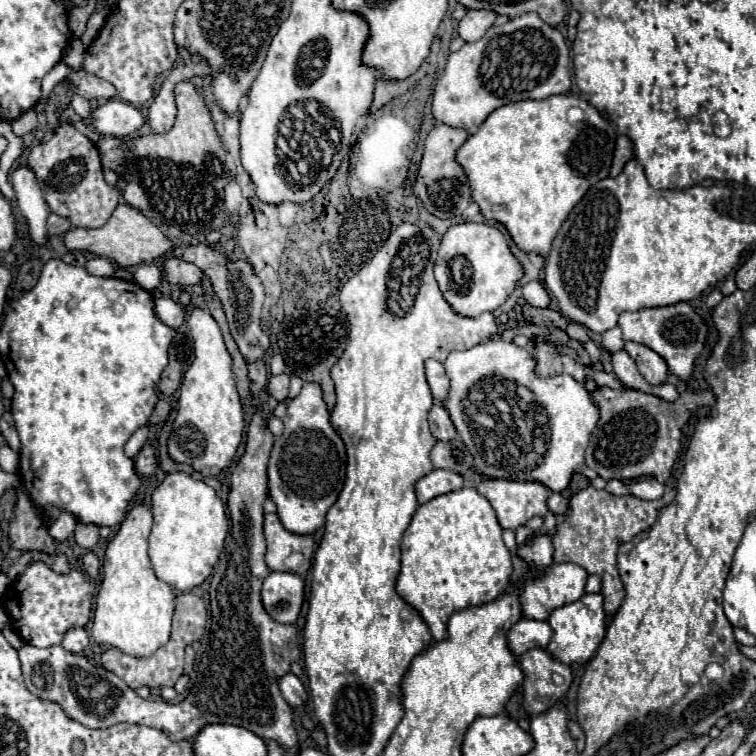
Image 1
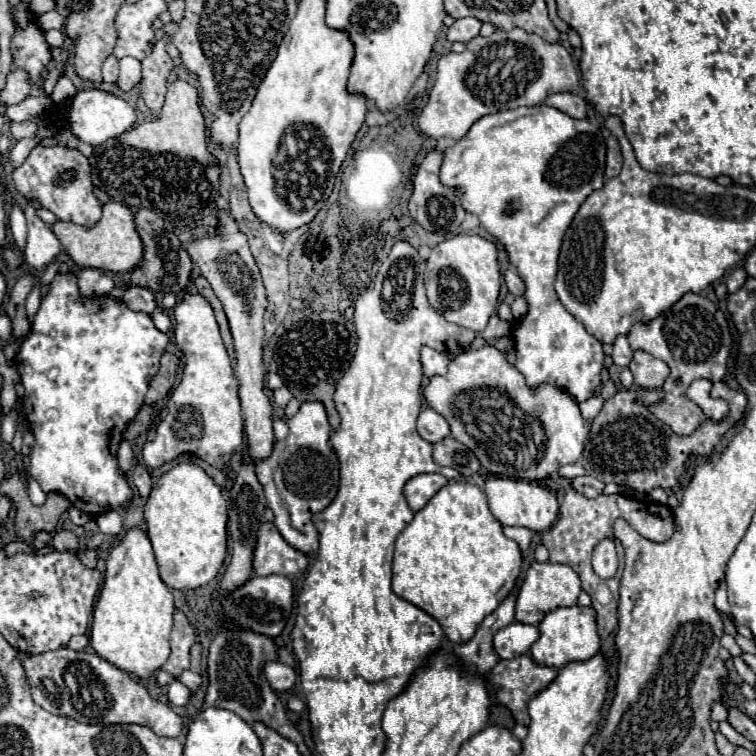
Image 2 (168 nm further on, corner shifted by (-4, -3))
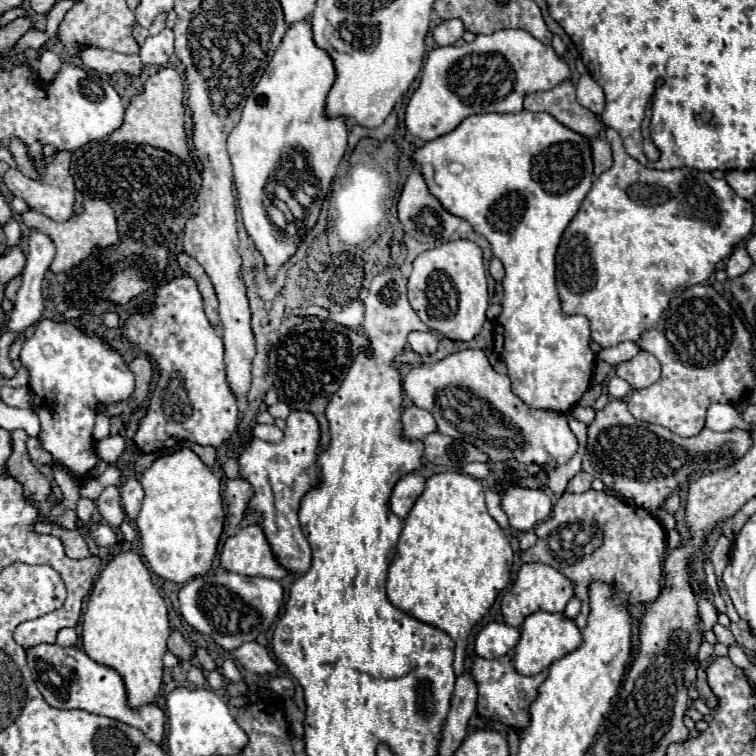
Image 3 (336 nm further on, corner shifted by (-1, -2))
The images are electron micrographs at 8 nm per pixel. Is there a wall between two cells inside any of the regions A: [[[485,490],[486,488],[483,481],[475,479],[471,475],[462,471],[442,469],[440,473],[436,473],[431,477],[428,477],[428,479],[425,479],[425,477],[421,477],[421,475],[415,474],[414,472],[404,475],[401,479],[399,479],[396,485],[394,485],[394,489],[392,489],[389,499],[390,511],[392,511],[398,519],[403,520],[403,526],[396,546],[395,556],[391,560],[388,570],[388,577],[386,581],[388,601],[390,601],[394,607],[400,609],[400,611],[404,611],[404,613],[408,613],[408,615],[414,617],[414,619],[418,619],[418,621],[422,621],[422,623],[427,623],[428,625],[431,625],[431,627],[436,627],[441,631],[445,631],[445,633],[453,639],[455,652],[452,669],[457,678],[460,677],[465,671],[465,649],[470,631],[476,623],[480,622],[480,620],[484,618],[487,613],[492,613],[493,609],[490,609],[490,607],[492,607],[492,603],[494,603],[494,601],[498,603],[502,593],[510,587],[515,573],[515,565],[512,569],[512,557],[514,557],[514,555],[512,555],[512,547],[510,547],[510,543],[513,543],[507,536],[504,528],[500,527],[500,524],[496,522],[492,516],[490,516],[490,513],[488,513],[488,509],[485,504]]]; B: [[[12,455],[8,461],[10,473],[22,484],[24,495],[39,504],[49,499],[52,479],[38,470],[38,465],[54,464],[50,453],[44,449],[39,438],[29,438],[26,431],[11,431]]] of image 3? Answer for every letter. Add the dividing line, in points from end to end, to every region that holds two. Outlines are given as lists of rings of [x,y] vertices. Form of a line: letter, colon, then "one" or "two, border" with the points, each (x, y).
A: two, border (425, 479), (421, 492), (406, 516), (402, 519)
B: two, border (29, 438), (26, 441), (26, 449), (30, 460), (36, 466)

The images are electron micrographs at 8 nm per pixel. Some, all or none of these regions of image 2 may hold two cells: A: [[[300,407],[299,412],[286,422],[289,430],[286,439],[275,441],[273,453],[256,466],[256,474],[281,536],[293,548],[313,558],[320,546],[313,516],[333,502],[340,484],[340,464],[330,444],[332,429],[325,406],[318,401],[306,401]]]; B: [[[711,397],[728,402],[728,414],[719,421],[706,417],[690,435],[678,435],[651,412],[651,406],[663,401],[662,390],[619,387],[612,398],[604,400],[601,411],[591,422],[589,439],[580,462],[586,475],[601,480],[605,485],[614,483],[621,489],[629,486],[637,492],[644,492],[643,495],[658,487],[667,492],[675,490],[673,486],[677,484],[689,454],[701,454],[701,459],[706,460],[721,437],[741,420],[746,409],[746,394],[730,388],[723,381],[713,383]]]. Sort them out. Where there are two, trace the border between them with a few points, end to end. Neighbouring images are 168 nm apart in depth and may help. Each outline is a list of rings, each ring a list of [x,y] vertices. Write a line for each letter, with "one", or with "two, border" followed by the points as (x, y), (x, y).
A: one
B: one

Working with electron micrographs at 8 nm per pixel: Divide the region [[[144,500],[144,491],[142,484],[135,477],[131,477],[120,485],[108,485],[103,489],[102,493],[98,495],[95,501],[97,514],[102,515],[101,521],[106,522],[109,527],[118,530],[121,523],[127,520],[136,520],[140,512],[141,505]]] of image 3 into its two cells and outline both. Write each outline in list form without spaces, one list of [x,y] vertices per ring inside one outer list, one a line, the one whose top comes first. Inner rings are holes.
[[[131,477],[122,484],[121,487],[121,506],[126,512],[127,520],[136,520],[144,500],[142,484],[135,477]]]
[[[108,485],[95,501],[95,505],[97,505],[96,512],[97,514],[100,512],[102,515],[101,521],[106,522],[109,527],[115,530],[118,530],[127,517],[124,508],[121,506],[121,498],[120,485]]]

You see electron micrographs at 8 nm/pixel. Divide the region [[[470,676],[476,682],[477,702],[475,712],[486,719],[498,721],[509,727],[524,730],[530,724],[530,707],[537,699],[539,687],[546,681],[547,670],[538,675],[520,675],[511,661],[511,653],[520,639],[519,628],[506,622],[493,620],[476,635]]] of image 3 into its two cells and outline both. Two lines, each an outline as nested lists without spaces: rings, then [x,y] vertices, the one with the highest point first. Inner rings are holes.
[[[493,620],[476,635],[474,652],[483,659],[498,659],[511,655],[520,639],[519,628]]]
[[[474,654],[470,676],[476,682],[477,702],[475,712],[486,719],[498,721],[509,727],[524,730],[530,724],[530,707],[537,699],[539,687],[546,681],[547,670],[538,675],[520,675],[511,661],[510,655],[498,659],[483,659]]]

